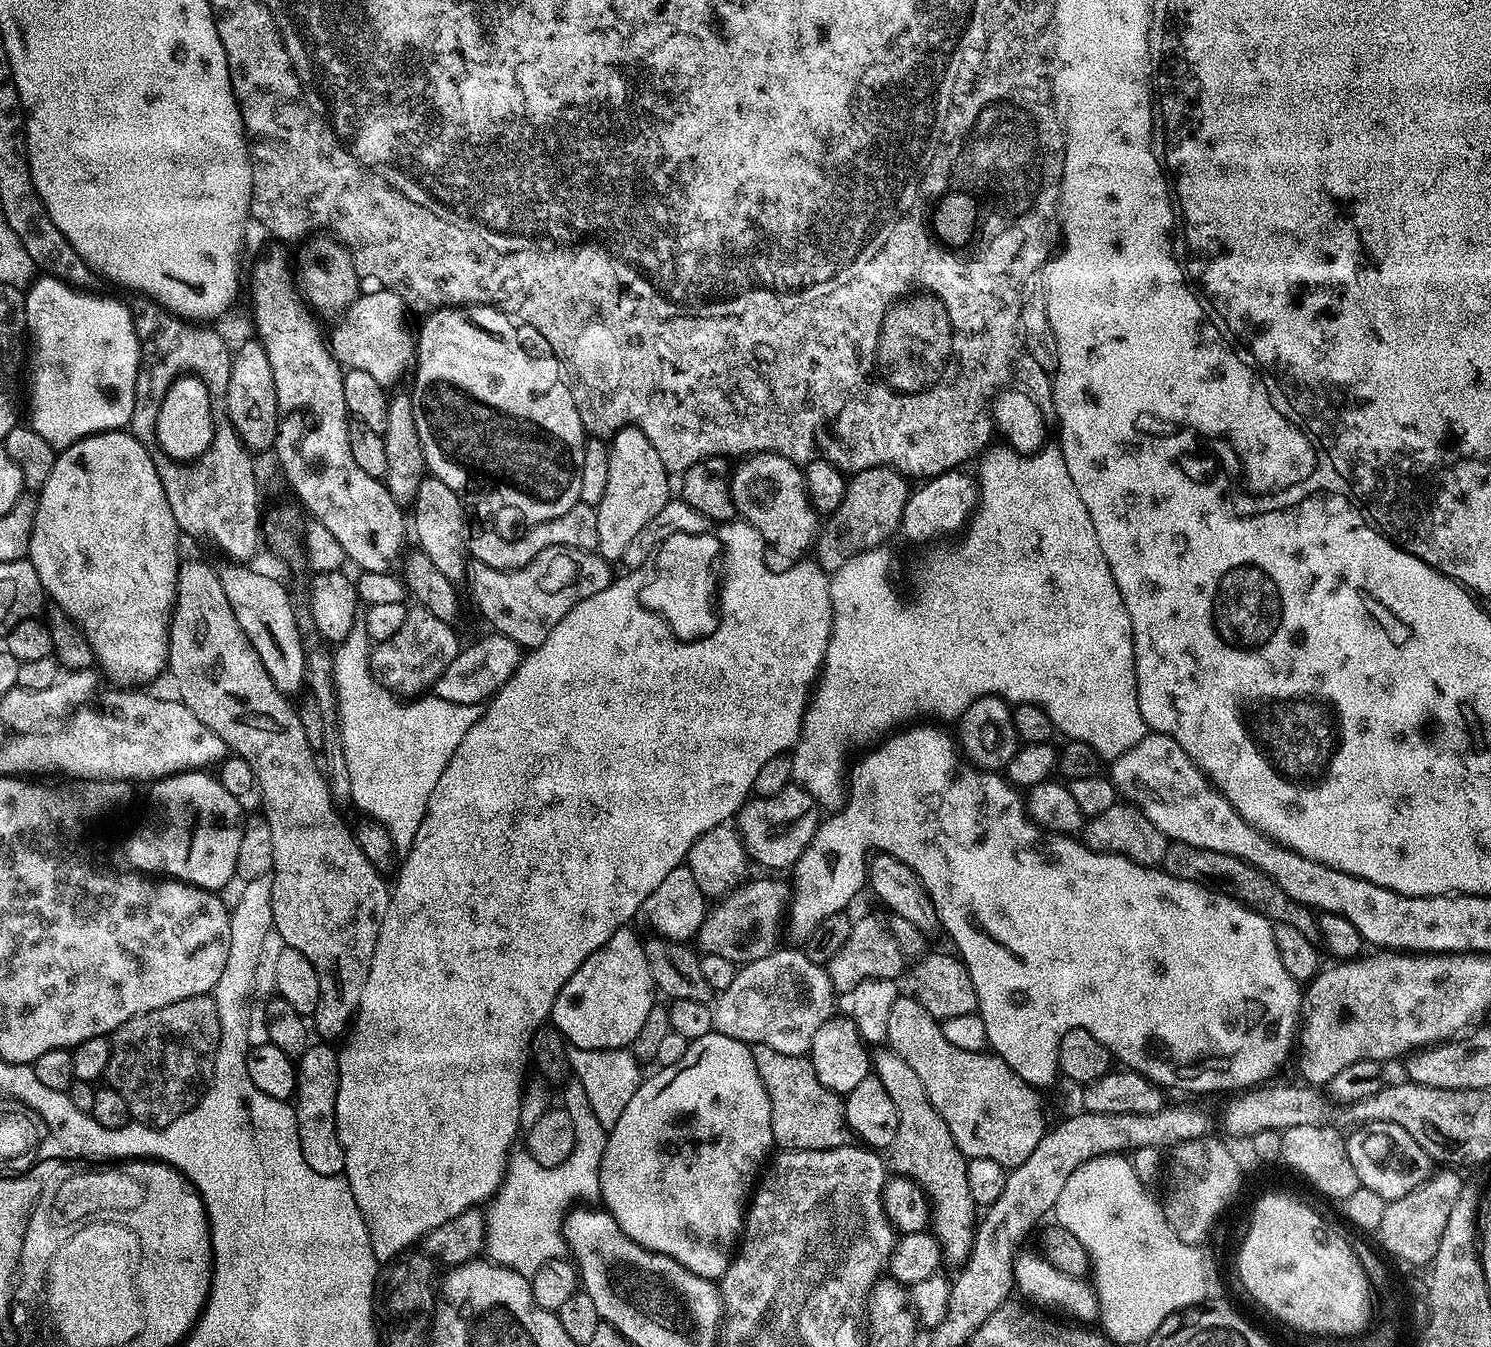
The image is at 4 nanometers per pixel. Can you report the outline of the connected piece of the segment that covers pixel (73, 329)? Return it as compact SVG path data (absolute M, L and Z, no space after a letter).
M49 274L41 275L33 279L28 285L24 296L24 312L22 320L26 325L27 335L30 337L30 344L36 347L36 369L32 372L32 420L30 426L50 442L50 446L57 450L69 448L74 442L85 440L87 436L94 436L97 432L114 432L124 430L131 425L132 415L134 414L134 394L136 393L136 379L140 373L140 340L136 337L134 322L132 321L132 310L127 303L120 300L111 300L108 296L91 296L91 291L74 288L65 284L63 280L56 279Z

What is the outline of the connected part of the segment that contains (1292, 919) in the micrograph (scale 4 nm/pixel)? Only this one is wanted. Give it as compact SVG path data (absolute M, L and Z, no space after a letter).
M1172 842L1169 843L1164 855L1162 868L1179 880L1195 880L1223 892L1240 904L1245 904L1253 912L1266 917L1269 922L1294 926L1294 930L1302 930L1302 934L1308 940L1314 942L1320 937L1318 920L1313 909L1306 907L1305 904L1293 904L1290 894L1286 894L1286 890L1282 890L1282 886L1278 886L1274 878L1270 878L1262 870L1236 856Z

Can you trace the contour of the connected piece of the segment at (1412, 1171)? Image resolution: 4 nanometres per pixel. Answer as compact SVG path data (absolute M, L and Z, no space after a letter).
M1370 1122L1351 1130L1352 1133L1347 1133L1346 1143L1354 1174L1358 1174L1360 1179L1360 1187L1374 1190L1374 1194L1386 1202L1402 1198L1402 1194L1410 1194L1410 1190L1433 1175L1434 1162L1426 1150L1422 1150L1422 1146L1418 1146L1418 1142L1402 1130L1402 1126L1394 1126L1390 1122Z

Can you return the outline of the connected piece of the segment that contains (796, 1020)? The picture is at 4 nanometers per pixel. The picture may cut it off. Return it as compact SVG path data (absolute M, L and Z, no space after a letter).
M780 946L776 951L766 954L766 958L743 965L737 971L734 982L730 982L730 986L726 986L726 990L715 997L711 1010L712 1031L726 1034L726 1038L741 1040L749 1046L765 1044L778 1050L778 1054L803 1056L811 1049L818 1026L834 1015L834 993L825 965L810 962L807 951L795 952L792 948Z

